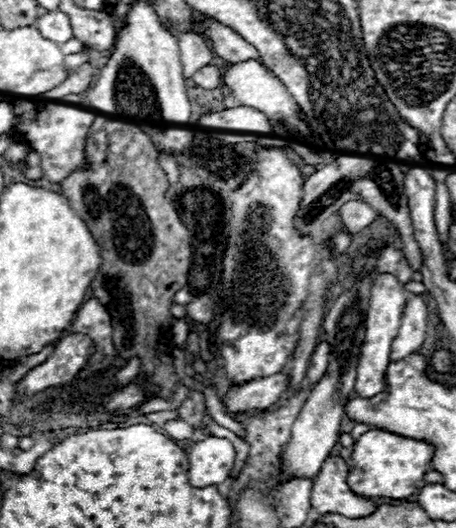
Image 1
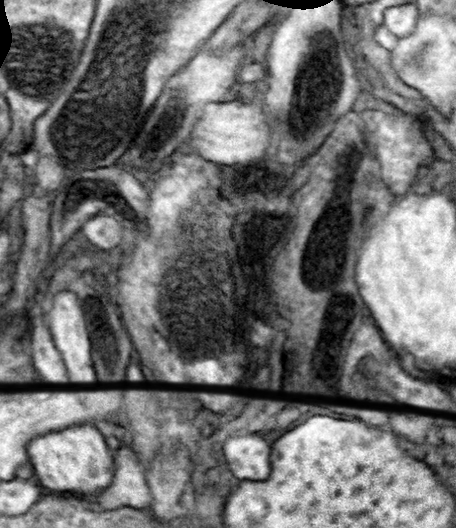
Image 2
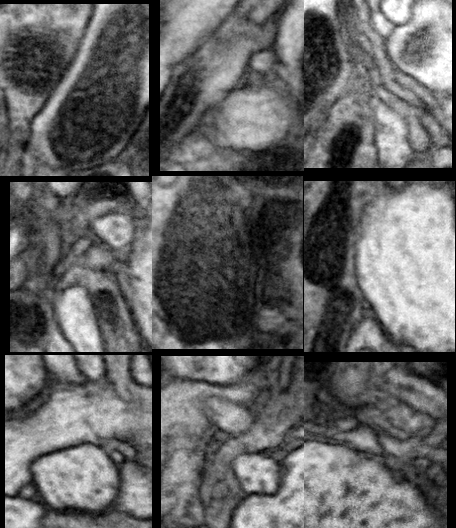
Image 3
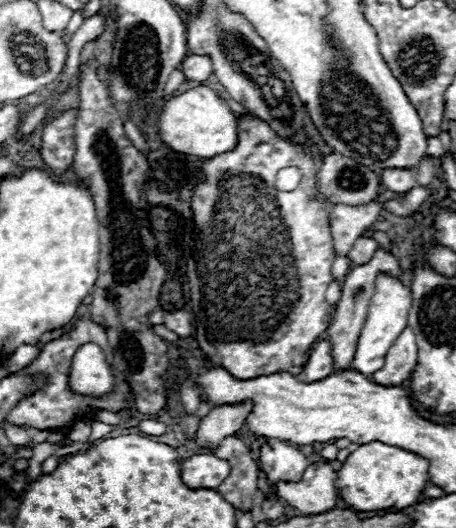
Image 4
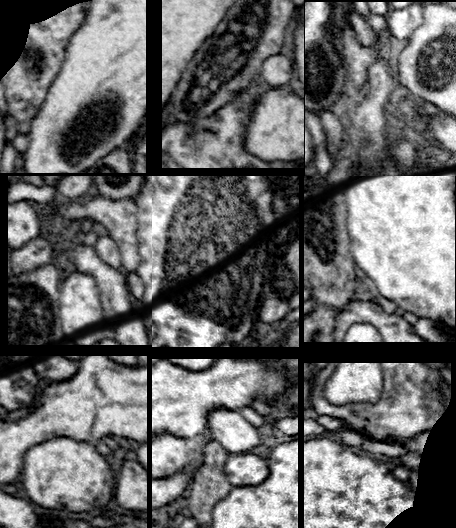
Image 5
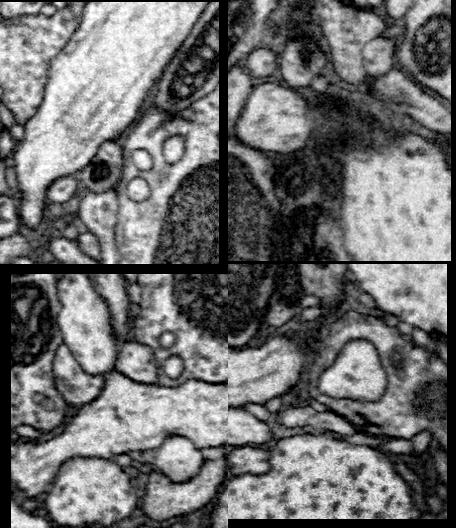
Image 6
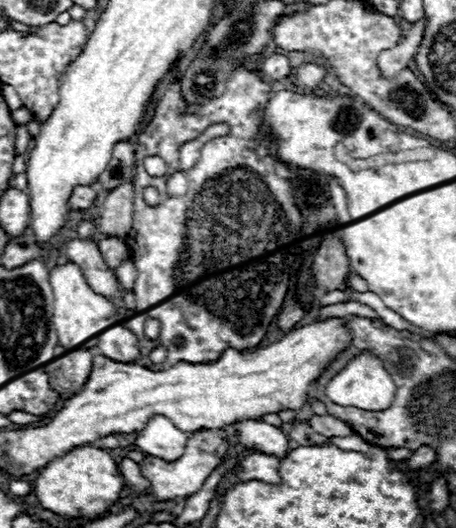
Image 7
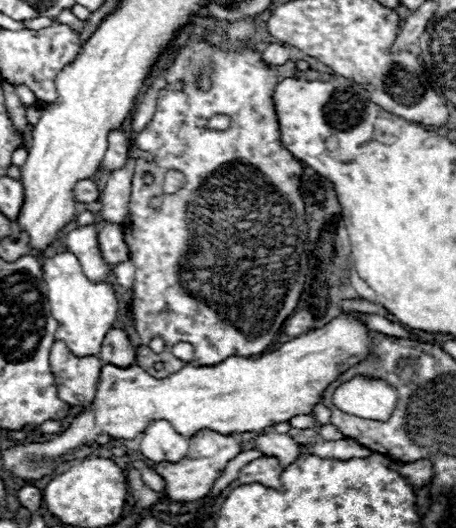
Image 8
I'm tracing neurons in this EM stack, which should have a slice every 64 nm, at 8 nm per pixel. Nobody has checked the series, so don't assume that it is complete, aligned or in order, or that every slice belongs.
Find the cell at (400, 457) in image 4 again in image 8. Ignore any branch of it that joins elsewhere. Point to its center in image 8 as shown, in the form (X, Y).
(93, 495)

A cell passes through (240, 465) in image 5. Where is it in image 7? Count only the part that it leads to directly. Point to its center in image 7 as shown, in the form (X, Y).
(265, 467)

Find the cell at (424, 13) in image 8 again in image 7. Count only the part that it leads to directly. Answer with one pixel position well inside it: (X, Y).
(391, 62)

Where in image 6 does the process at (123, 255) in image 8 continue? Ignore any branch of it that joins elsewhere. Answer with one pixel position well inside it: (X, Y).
(91, 244)

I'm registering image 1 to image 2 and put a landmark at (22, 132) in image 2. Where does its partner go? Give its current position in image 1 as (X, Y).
(431, 140)

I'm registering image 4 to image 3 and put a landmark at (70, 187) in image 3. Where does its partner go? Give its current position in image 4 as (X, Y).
(394, 182)

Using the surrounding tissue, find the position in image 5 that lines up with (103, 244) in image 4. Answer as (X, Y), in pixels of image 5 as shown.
(345, 220)

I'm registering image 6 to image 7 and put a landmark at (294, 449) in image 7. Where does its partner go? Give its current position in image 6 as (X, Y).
(286, 443)

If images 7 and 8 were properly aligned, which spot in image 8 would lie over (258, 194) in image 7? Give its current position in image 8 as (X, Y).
(254, 186)

